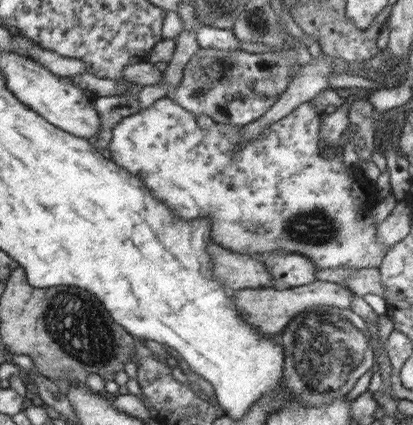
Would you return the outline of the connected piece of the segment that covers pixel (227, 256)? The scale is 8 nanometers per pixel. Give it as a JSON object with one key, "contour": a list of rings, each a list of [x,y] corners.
{"contour":[[[210,240],[207,244],[207,251],[213,262],[213,278],[217,278],[232,292],[247,288],[255,289],[275,286],[275,280],[271,278],[271,274],[260,258],[222,248],[222,245],[219,245],[214,240]]]}

